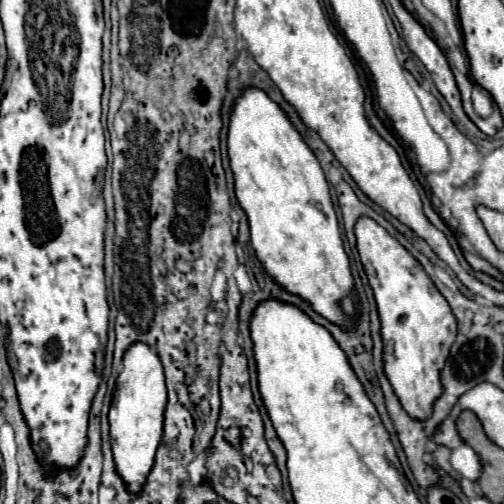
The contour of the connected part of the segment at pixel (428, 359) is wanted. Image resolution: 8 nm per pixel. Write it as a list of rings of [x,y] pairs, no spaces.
[[[364,216],[354,226],[356,248],[368,282],[372,286],[380,330],[384,340],[384,374],[390,380],[402,408],[416,420],[426,420],[432,412],[432,402],[442,394],[440,370],[448,358],[450,346],[456,340],[456,318],[436,290],[420,262],[392,238],[376,220]]]

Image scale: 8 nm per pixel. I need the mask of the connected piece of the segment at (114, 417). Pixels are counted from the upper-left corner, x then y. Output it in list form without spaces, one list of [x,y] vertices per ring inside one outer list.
[[[134,342],[126,350],[122,364],[124,368],[116,380],[114,404],[108,414],[110,438],[112,438],[112,452],[114,452],[118,474],[124,478],[130,492],[140,492],[154,464],[154,454],[162,438],[166,386],[164,386],[162,362],[148,344]]]

